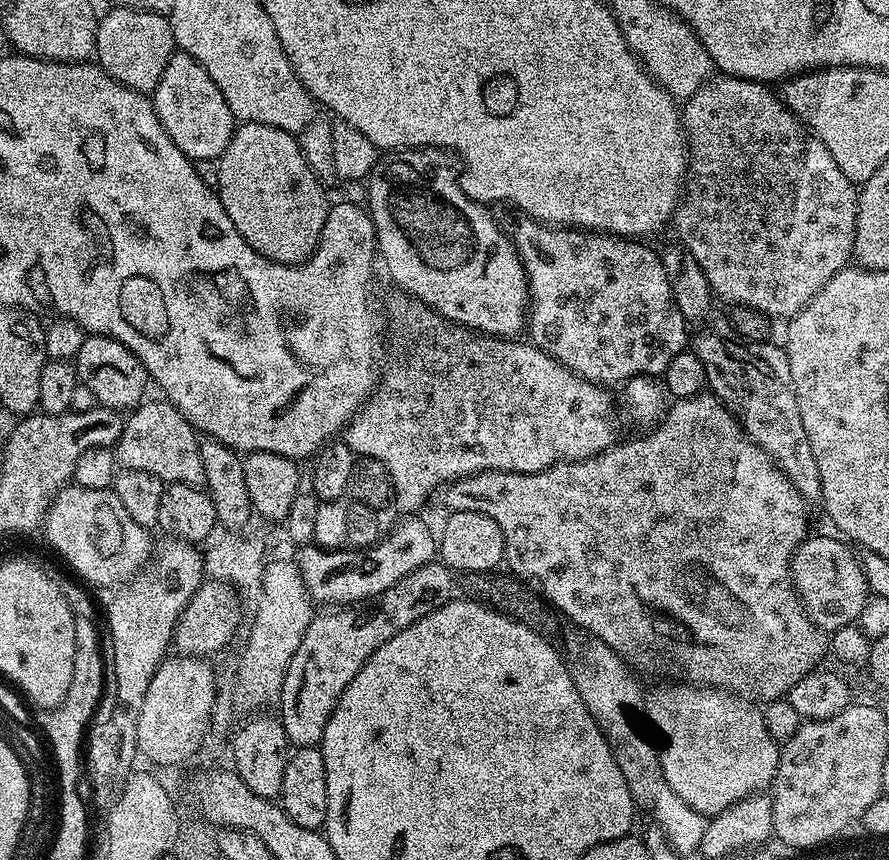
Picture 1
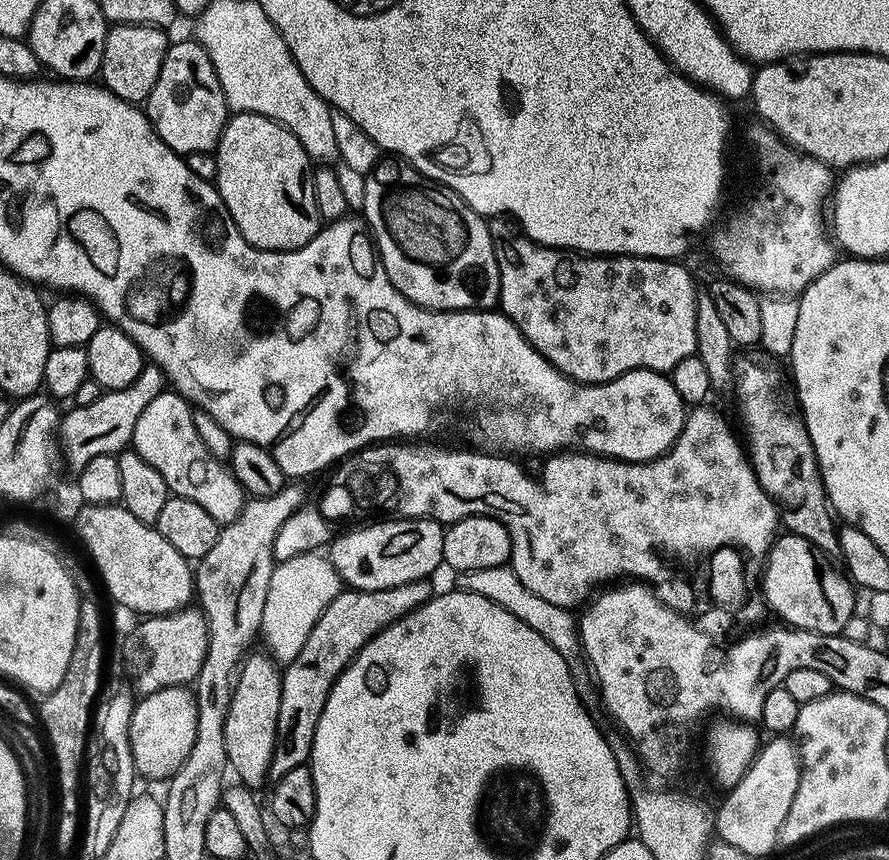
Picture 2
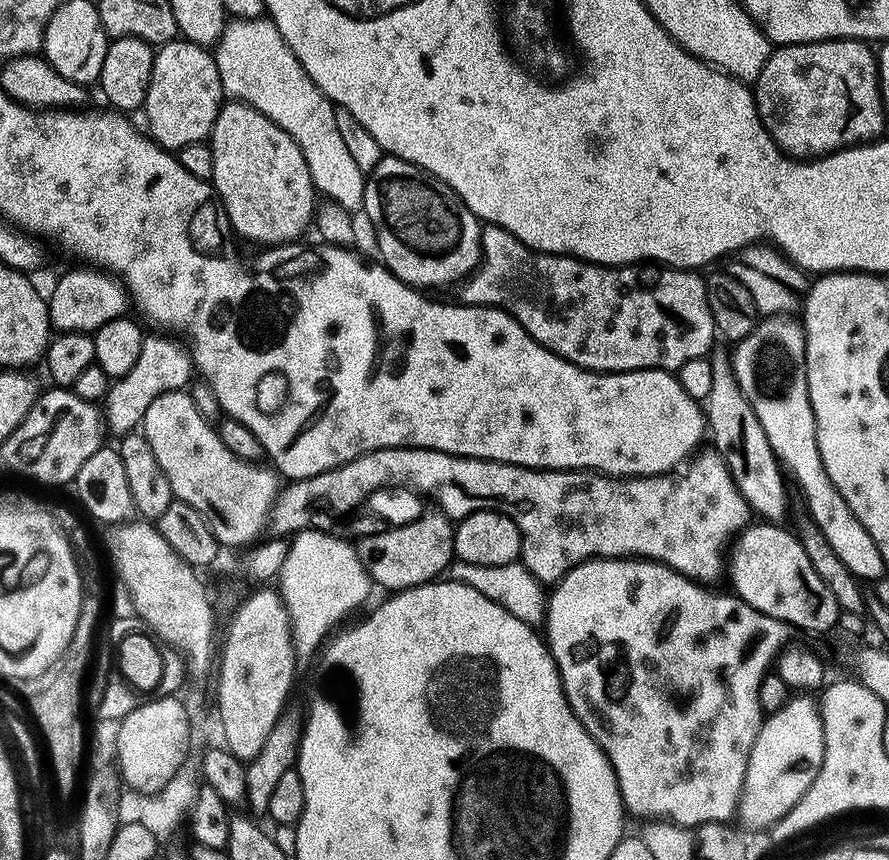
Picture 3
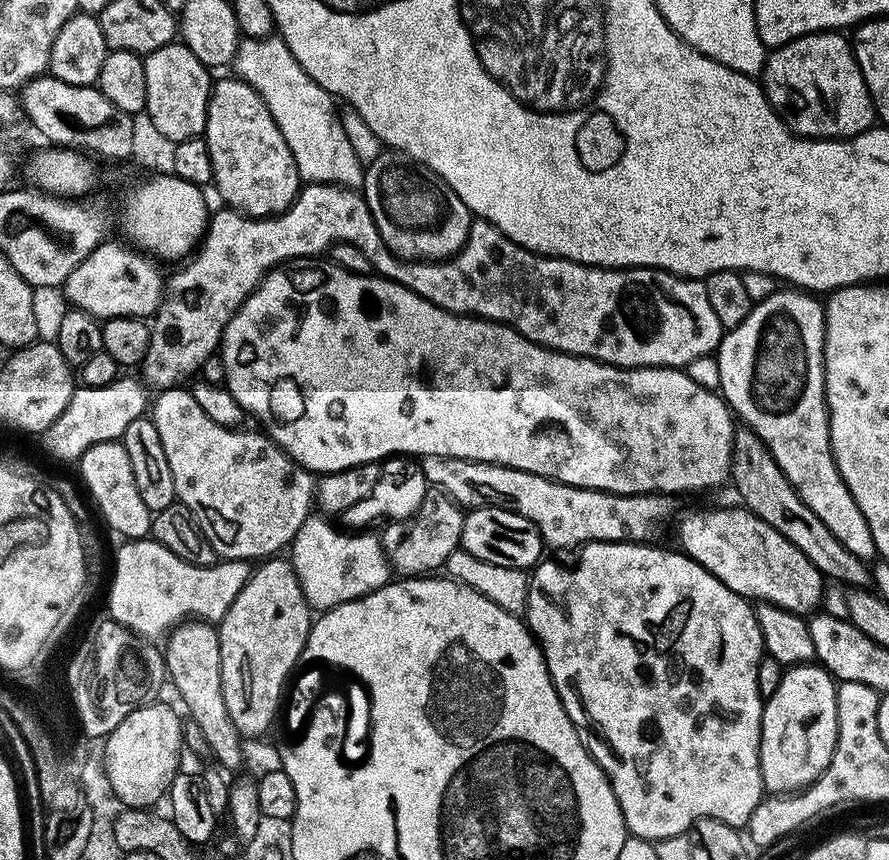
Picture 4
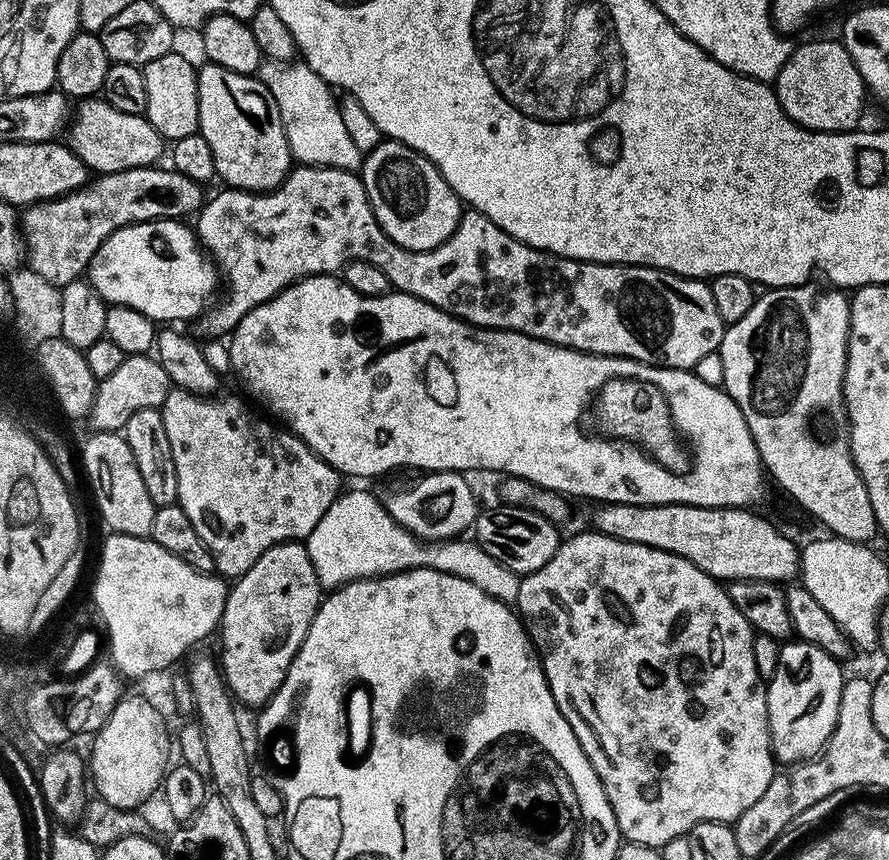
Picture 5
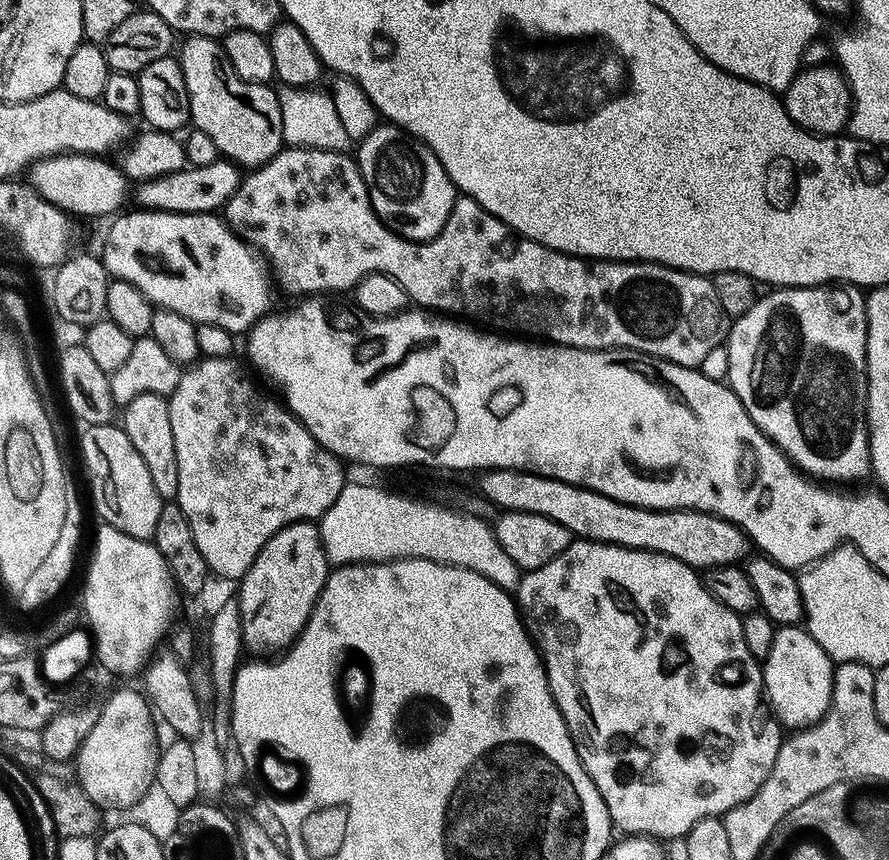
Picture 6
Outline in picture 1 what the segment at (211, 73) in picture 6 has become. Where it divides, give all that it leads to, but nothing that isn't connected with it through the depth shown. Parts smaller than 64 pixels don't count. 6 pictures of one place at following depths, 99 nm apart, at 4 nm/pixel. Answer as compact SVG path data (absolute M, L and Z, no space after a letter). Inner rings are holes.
M241 123L233 131L218 163L218 195L238 234L246 238L253 250L261 252L267 260L273 260L275 264L304 263L320 245L320 235L328 217L330 200L324 197L326 189L310 170L306 158L302 158L299 139L293 133L274 126Z

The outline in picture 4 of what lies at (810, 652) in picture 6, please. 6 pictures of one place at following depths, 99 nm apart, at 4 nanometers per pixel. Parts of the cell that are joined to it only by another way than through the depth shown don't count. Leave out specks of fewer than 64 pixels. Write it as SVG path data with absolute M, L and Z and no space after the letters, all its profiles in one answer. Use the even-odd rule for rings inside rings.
M794 664L785 671L778 690L764 700L760 723L760 769L765 789L772 794L795 794L813 784L830 766L838 742L837 681L820 664Z

